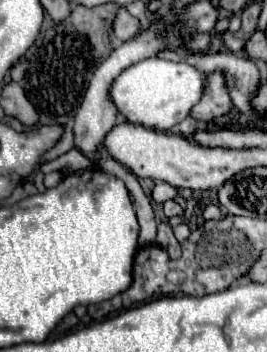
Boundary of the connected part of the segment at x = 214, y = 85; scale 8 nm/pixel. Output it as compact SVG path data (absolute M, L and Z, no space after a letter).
M216 72L216 76L208 76L208 86L206 92L192 108L192 118L196 120L216 120L220 116L228 116L234 110L234 104L230 100L230 92L226 88L226 78L222 72Z

